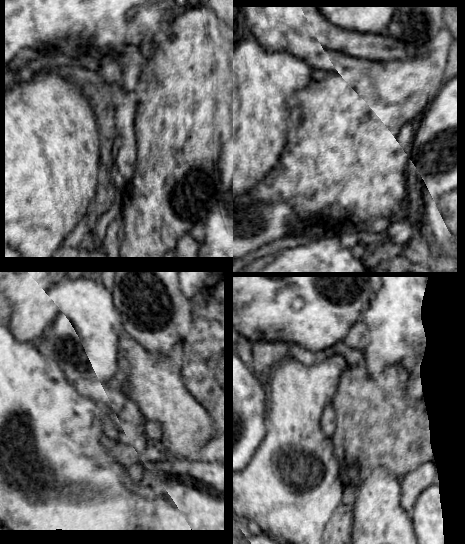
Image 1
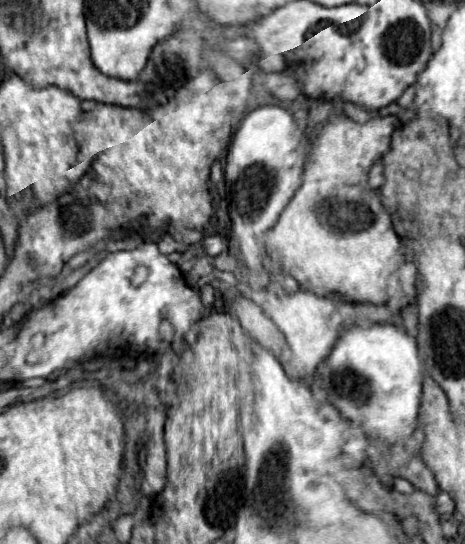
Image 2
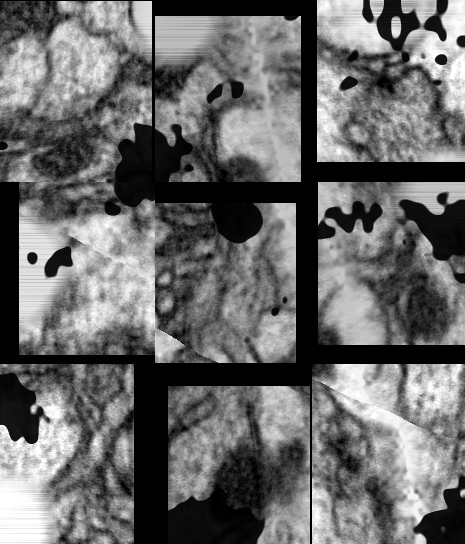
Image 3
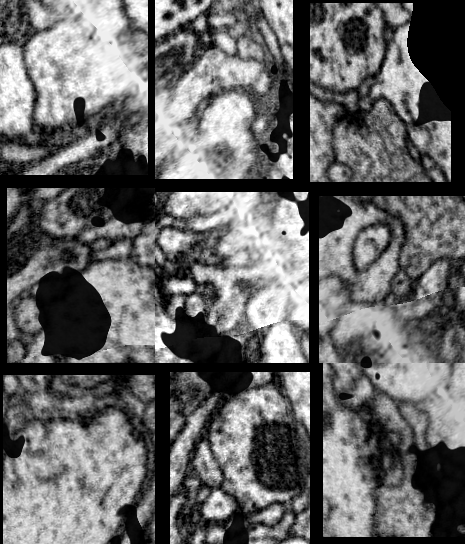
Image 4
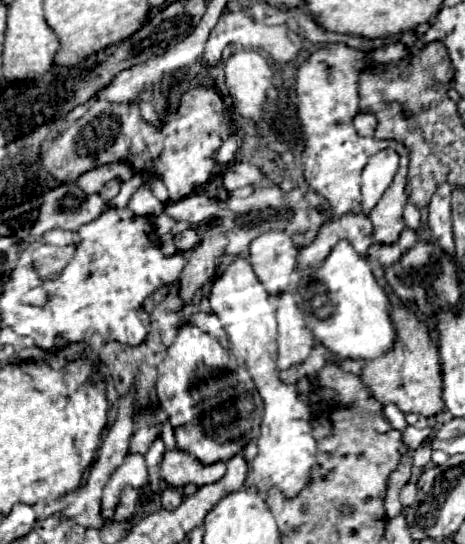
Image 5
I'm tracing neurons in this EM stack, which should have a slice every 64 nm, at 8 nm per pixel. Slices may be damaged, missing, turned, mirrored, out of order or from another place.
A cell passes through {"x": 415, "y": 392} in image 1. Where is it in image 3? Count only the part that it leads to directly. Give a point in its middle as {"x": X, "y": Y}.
{"x": 454, "y": 132}

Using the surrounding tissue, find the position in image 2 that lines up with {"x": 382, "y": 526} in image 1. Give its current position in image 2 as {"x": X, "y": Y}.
{"x": 449, "y": 284}

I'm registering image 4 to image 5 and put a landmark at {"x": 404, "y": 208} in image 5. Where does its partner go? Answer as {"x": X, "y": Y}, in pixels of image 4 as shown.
{"x": 397, "y": 276}

